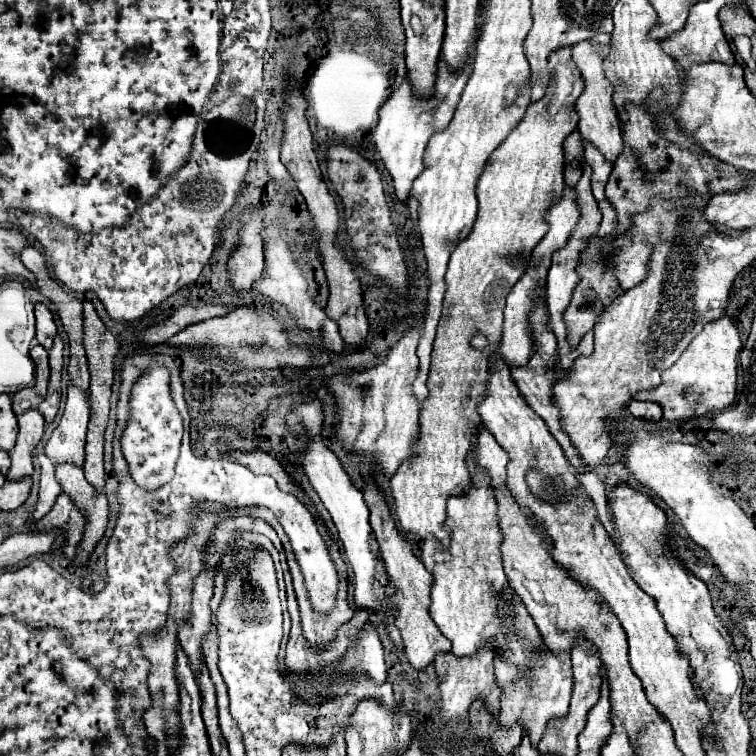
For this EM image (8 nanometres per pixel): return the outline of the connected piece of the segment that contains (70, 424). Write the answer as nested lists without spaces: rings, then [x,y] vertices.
[[[68,385],[68,401],[58,427],[46,443],[44,453],[54,463],[84,463],[86,429],[90,421],[90,397],[80,387]]]

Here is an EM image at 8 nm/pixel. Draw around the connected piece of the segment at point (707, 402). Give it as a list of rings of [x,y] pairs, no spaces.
[[[722,315],[716,321],[704,325],[704,329],[692,339],[680,359],[664,371],[662,383],[648,391],[634,393],[634,401],[658,403],[668,421],[686,421],[690,417],[706,415],[708,411],[720,411],[732,405],[736,397],[736,367],[740,357],[740,335],[732,321]]]

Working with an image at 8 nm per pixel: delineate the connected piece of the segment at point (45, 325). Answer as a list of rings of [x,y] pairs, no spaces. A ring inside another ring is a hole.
[[[36,303],[36,339],[42,347],[50,349],[52,347],[52,339],[56,335],[56,323],[54,317],[50,313],[50,309],[44,303]]]

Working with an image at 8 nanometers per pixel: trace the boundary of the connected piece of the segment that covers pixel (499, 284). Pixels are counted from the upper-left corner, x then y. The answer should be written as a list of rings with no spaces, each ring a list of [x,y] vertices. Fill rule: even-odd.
[[[570,49],[556,51],[548,59],[548,67],[552,71],[552,83],[548,85],[548,95],[540,99],[540,103],[528,105],[524,119],[490,155],[488,167],[478,179],[478,185],[476,185],[478,217],[472,227],[472,235],[464,239],[464,243],[460,243],[452,251],[452,257],[448,263],[444,307],[442,307],[442,317],[438,323],[438,333],[434,339],[432,365],[428,375],[430,399],[428,403],[424,403],[424,411],[420,411],[420,437],[416,443],[418,455],[416,459],[404,463],[404,467],[400,467],[400,471],[396,471],[396,475],[390,479],[390,491],[394,497],[394,509],[396,509],[400,531],[404,535],[416,535],[422,541],[428,535],[432,535],[438,539],[444,551],[450,549],[450,529],[446,527],[446,503],[450,497],[464,495],[464,491],[468,491],[470,487],[470,471],[466,465],[466,455],[470,451],[474,431],[480,425],[480,415],[476,415],[476,395],[484,395],[484,383],[488,381],[488,355],[496,351],[502,337],[502,313],[506,307],[506,297],[510,295],[516,281],[524,275],[520,267],[508,267],[508,263],[504,263],[504,255],[516,255],[516,251],[524,251],[524,255],[530,255],[532,249],[540,243],[540,239],[548,233],[548,223],[544,217],[548,209],[558,199],[562,199],[562,191],[564,191],[562,143],[578,127],[578,113],[574,103],[580,97],[584,83],[582,83],[578,67],[572,61]],[[476,331],[488,337],[490,341],[488,351],[476,351],[470,347],[470,339],[474,337]]]

